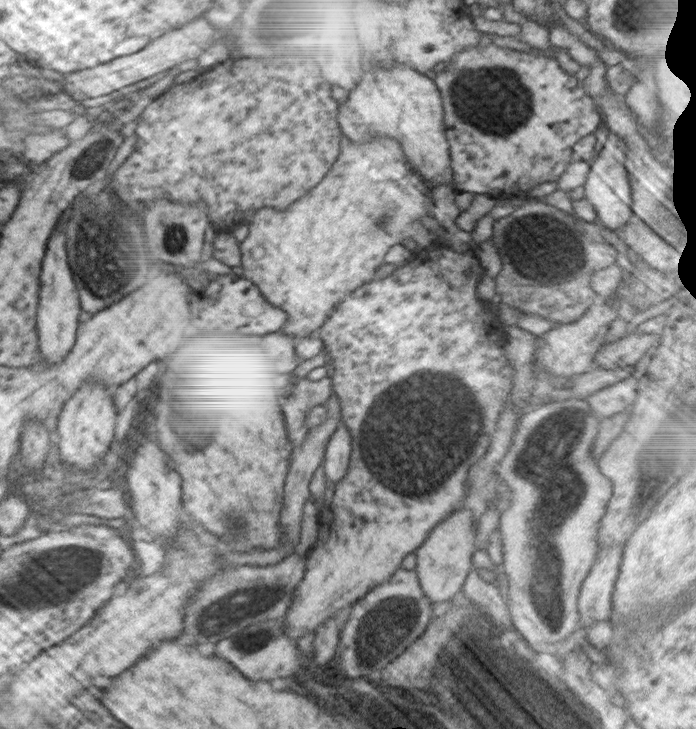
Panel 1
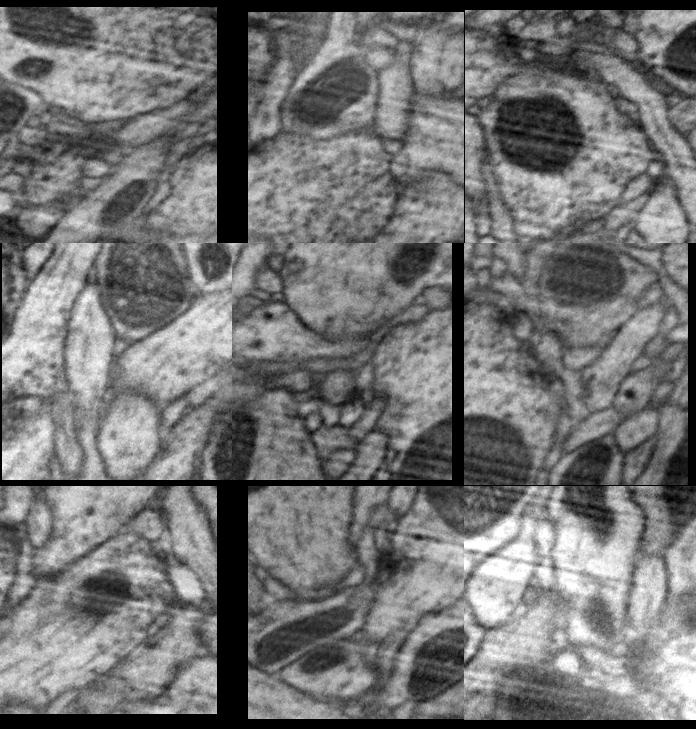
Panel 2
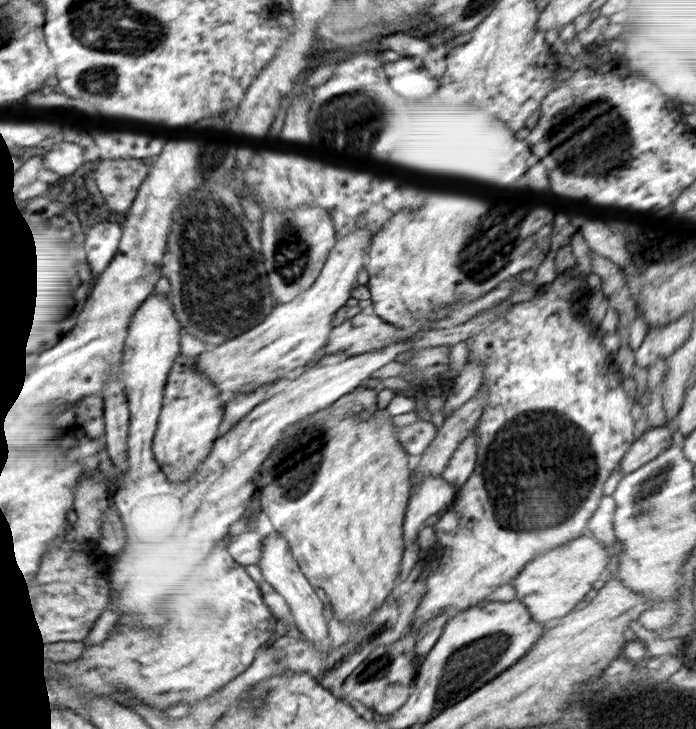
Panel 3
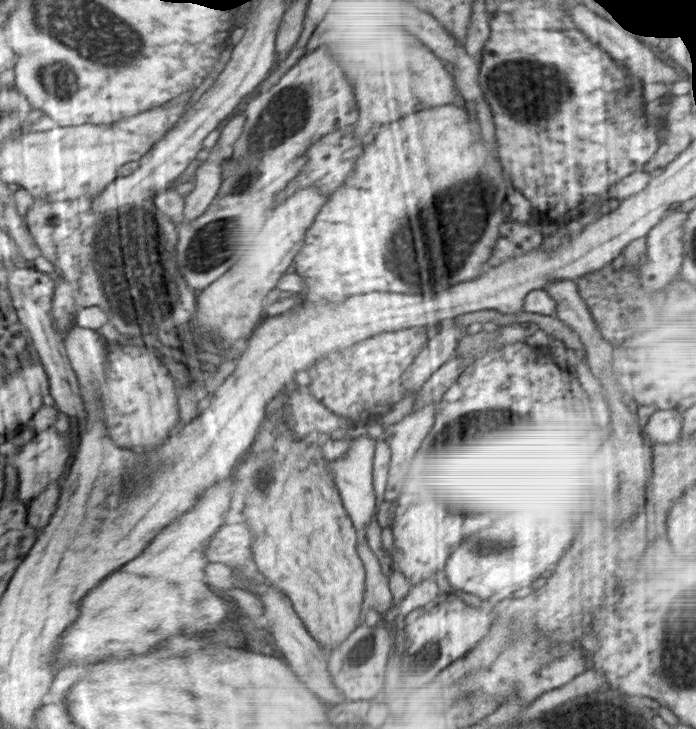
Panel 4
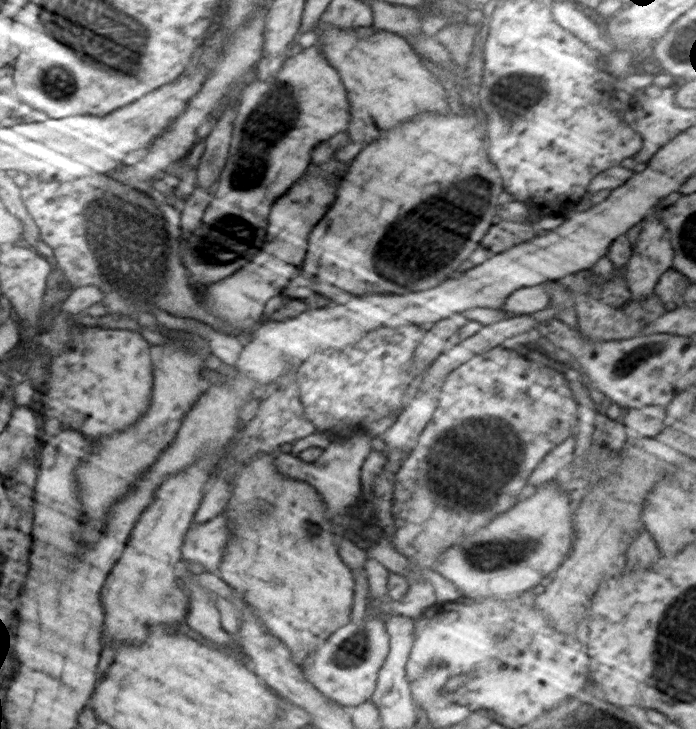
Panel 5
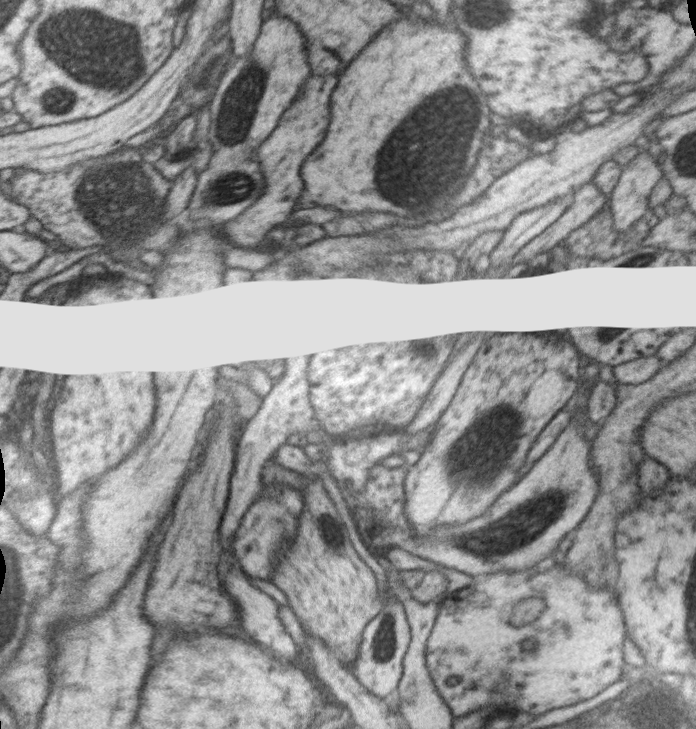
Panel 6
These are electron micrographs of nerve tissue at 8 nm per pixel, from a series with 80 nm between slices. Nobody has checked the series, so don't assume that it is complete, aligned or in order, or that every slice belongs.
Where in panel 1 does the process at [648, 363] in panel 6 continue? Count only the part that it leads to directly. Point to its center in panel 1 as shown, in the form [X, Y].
[615, 399]

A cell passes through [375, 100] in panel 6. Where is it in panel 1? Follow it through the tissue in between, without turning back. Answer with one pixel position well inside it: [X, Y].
[323, 251]

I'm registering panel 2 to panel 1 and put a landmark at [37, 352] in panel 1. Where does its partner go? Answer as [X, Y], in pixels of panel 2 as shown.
[74, 382]

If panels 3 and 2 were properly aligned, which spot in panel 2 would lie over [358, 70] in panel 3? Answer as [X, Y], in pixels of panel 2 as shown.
[330, 56]

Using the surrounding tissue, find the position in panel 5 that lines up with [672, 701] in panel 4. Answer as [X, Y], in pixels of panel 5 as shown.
[671, 711]

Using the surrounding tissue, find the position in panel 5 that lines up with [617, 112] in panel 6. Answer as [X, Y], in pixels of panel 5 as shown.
[620, 186]

